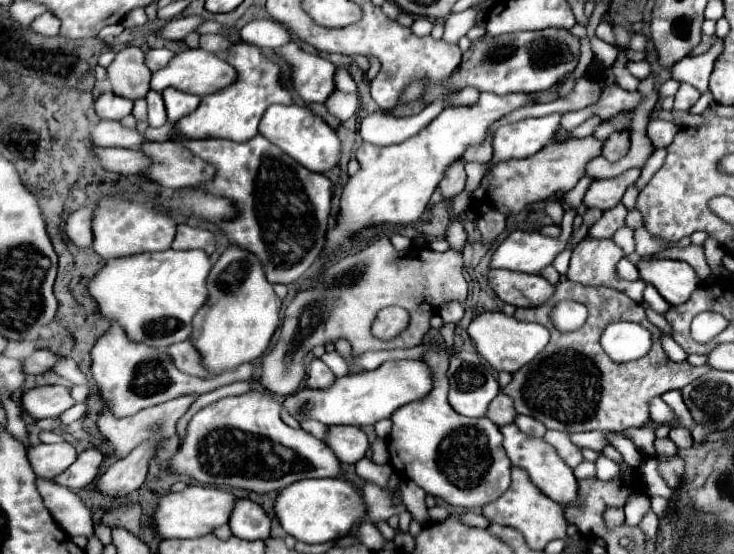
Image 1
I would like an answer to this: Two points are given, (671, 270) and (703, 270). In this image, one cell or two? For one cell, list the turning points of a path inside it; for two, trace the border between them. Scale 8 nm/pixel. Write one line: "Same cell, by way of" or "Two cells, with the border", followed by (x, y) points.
Two cells, with the border (653, 257), (685, 261), (686, 263), (690, 264), (690, 267), (692, 267), (694, 271), (696, 271), (696, 273), (700, 276), (700, 279), (704, 280)

